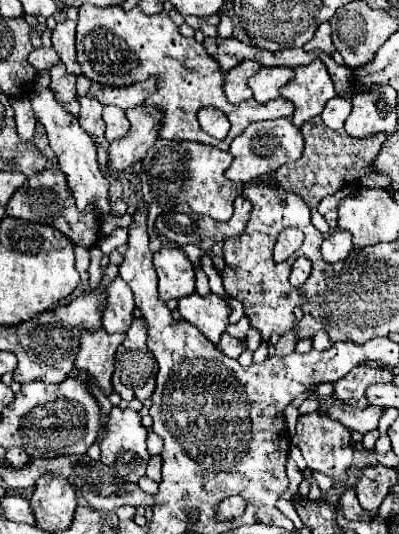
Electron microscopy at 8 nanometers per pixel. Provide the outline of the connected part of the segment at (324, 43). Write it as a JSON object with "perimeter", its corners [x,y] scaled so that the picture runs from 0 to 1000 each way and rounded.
{"perimeter":[[[812,39],[812,47],[802,47],[802,54],[792,54],[782,77],[772,77],[762,84],[767,96],[782,96],[782,92],[802,92],[812,99],[832,99],[837,96],[837,84],[832,84],[832,69],[827,69],[827,47],[822,39]]]}

